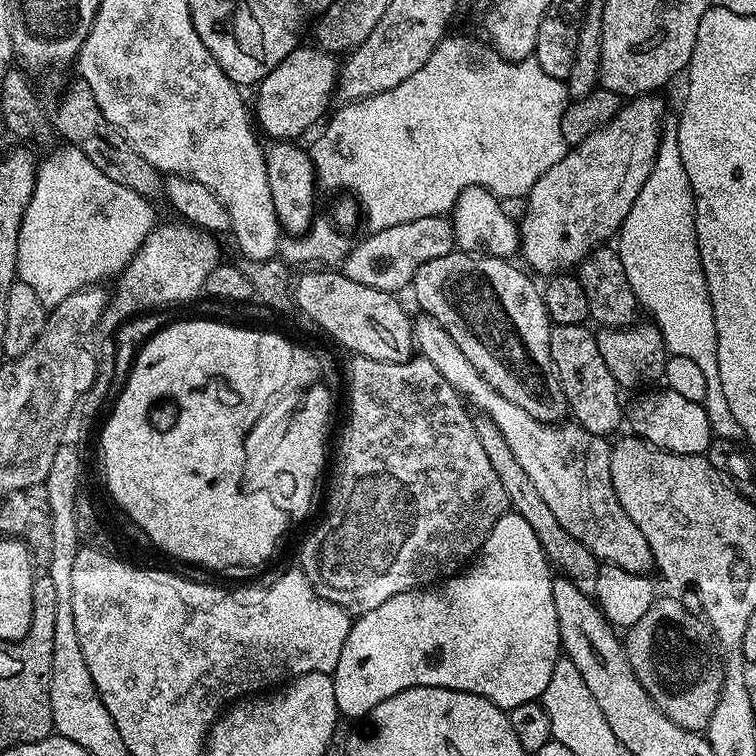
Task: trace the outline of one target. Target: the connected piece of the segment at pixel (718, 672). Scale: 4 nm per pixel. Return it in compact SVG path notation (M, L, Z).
M657 598L650 610L646 610L646 614L642 614L642 618L638 618L638 622L634 622L634 626L627 629L626 647L630 666L638 682L642 682L646 694L650 694L654 706L658 706L658 710L662 710L662 714L666 714L670 722L691 732L703 733L710 718L714 718L714 710L718 706L718 694L724 681L724 666L721 657L716 653L718 645L711 628L686 605L687 603L671 598Z

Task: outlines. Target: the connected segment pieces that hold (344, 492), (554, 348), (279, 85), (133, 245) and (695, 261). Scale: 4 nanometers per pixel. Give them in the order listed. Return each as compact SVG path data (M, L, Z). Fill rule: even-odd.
M356 354L351 359L352 365L348 368L348 421L345 422L344 429L340 432L340 445L336 448L336 469L332 472L332 489L328 492L328 513L325 514L324 521L305 538L304 545L300 548L298 567L300 571L306 574L306 578L311 582L312 587L315 588L320 597L324 600L334 602L338 606L342 606L349 614L359 614L382 606L382 602L394 598L394 594L409 592L410 589L421 586L431 586L449 576L456 575L480 551L480 548L484 545L486 538L490 534L490 530L494 526L494 522L498 522L498 518L502 518L502 514L509 511L509 506L508 499L506 498L506 490L502 490L502 482L498 482L498 474L494 474L494 466L490 466L490 458L486 458L486 450L482 450L482 442L478 442L476 426L473 417L471 415L468 417L469 409L466 407L465 401L462 399L460 393L454 390L454 386L450 386L450 382L446 382L446 378L442 378L442 374L438 374L438 370L434 370L434 366L426 357L416 354L406 362L382 362L381 360L366 358L365 356Z
M557 324L550 334L550 358L562 382L571 419L590 434L607 437L608 432L622 424L622 392L606 362L602 362L596 338L597 333L584 324Z
M298 46L286 54L286 58L282 58L282 62L278 62L255 89L254 120L259 131L264 131L272 140L292 142L300 138L296 136L302 135L311 124L319 125L325 119L328 102L333 101L338 75L337 57L323 48L304 47Z
M60 146L60 149L53 156L48 156L42 160L36 170L34 194L26 206L26 214L22 218L20 233L18 234L16 271L19 279L24 280L26 286L34 286L34 294L38 294L38 298L42 298L44 307L51 310L54 306L58 306L58 302L62 302L62 298L70 298L70 294L74 294L78 290L99 285L106 276L113 275L112 277L115 277L124 271L124 267L132 260L132 255L138 251L142 242L156 227L158 217L152 208L155 208L153 201L142 198L142 194L134 194L134 190L126 190L126 186L118 186L118 182L113 182L111 178L106 178L106 174L102 174L102 170L98 170L98 166L94 166L94 162L90 162L90 158L86 158L86 154L82 154L82 150L71 146Z
M675 122L661 127L654 170L650 170L646 186L642 186L638 198L634 198L634 206L630 206L630 214L626 214L620 227L619 240L622 266L626 270L626 278L630 278L637 305L652 315L649 316L651 323L662 334L664 347L669 353L689 360L704 379L702 403L713 433L721 440L743 441L742 426L738 426L738 418L734 418L726 402L726 393L722 391L714 310L696 241L696 199L682 162Z

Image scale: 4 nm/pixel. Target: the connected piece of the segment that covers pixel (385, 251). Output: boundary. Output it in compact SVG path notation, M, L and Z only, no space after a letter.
M448 216L414 218L405 224L390 226L386 230L365 237L361 244L353 243L349 247L348 255L342 261L344 276L354 278L354 282L362 282L362 286L393 294L400 294L403 288L405 291L411 285L414 274L418 274L418 266L422 266L422 262L442 258L456 248L454 226Z

